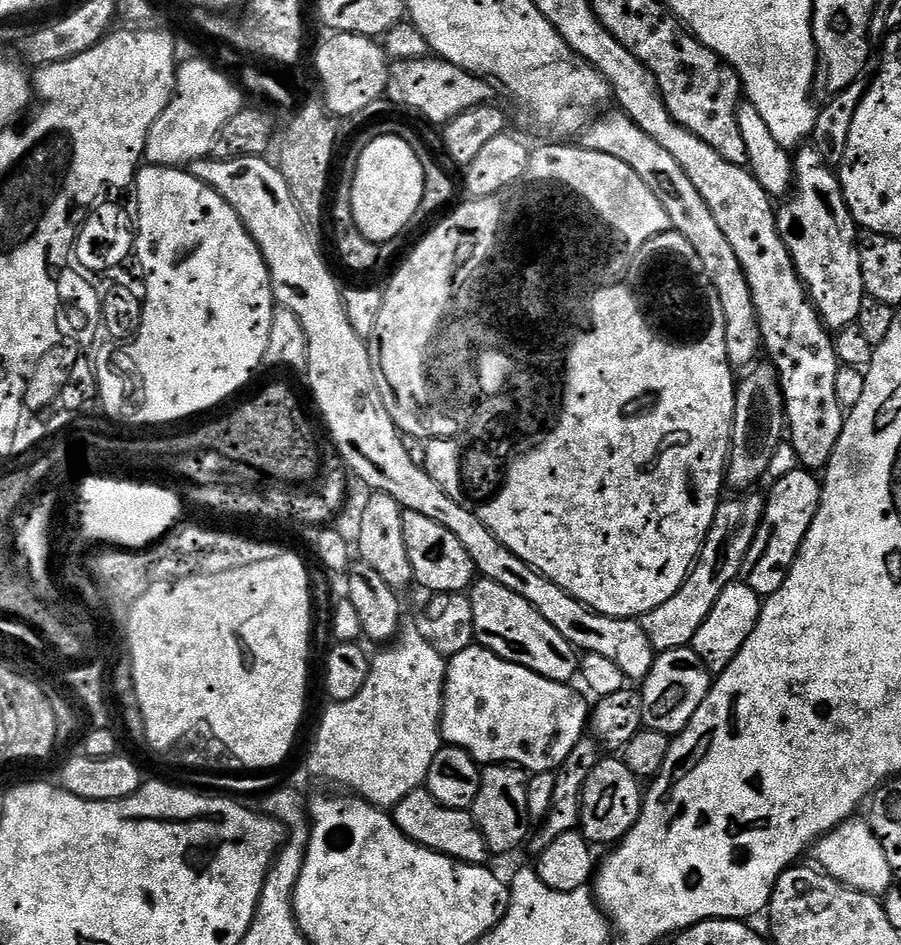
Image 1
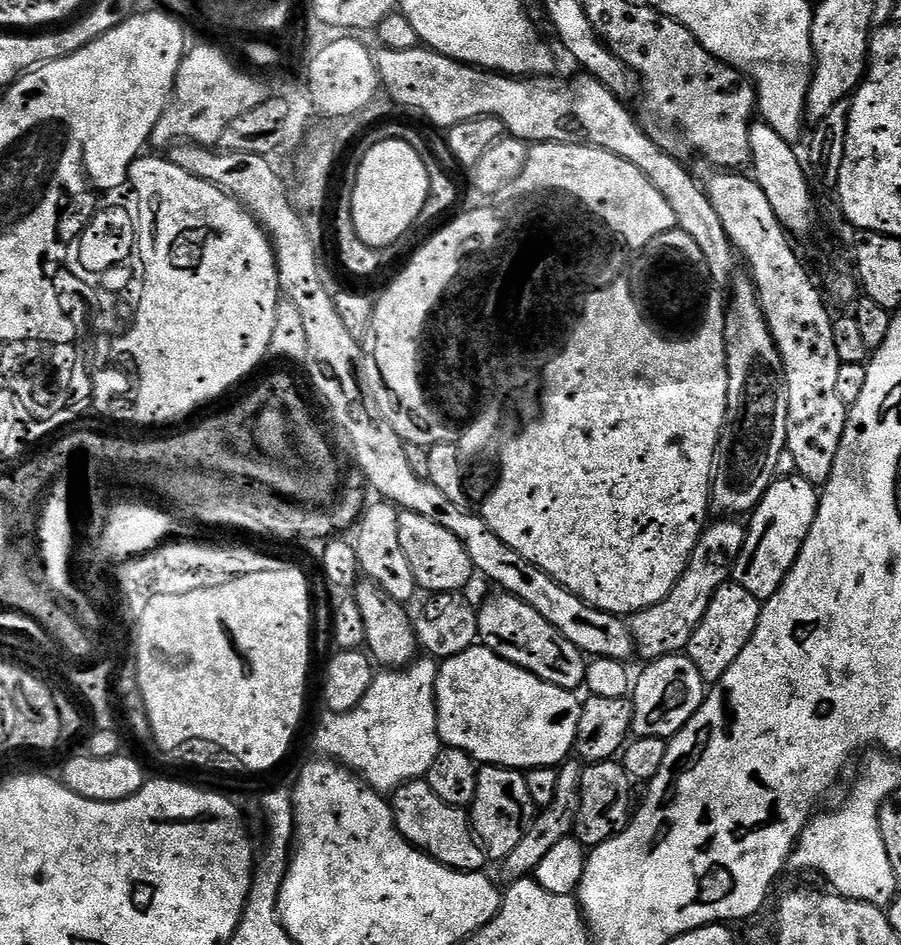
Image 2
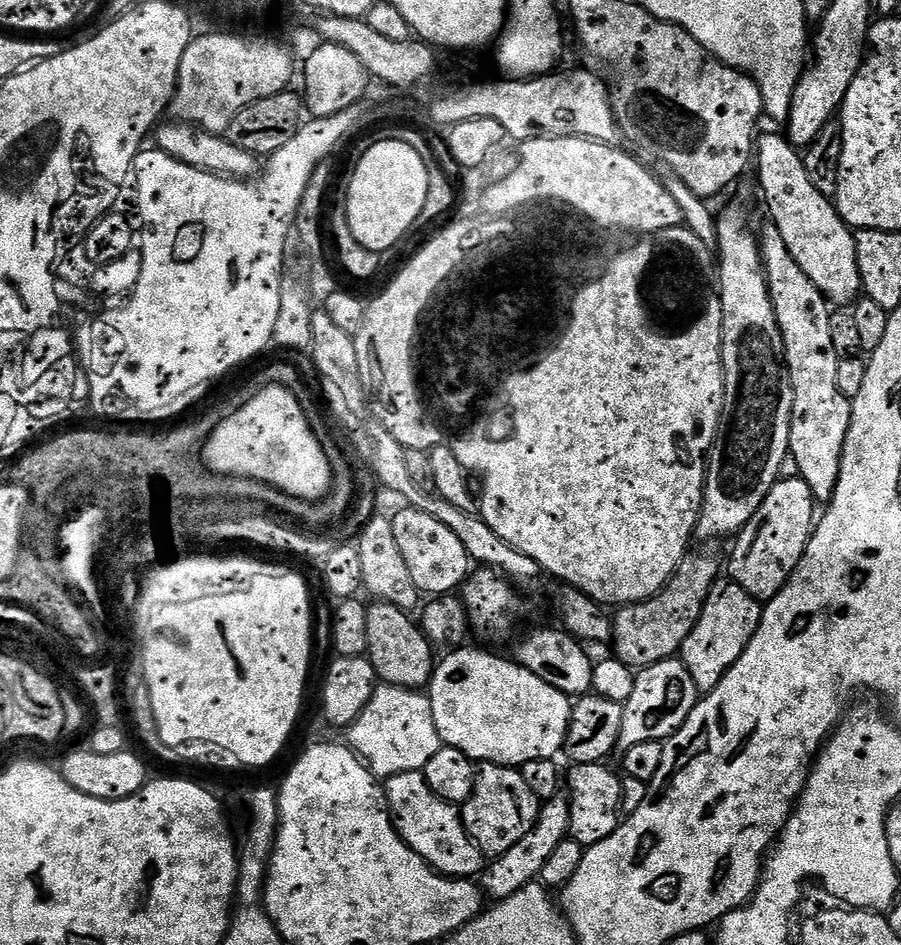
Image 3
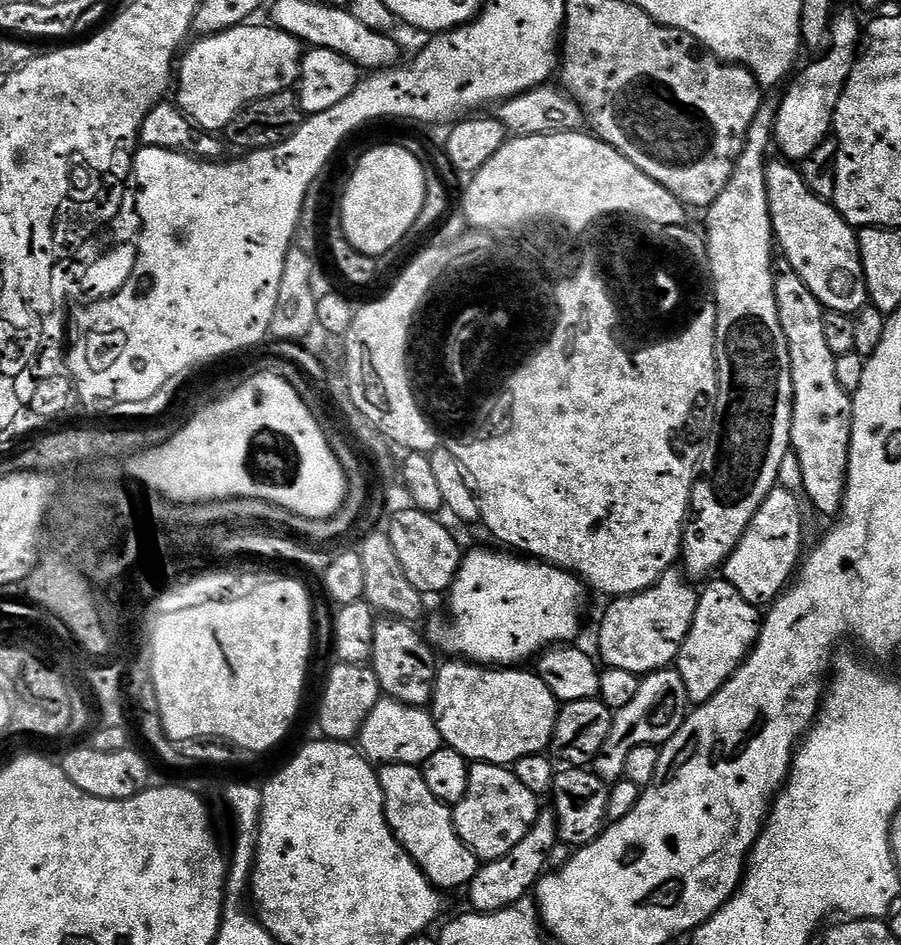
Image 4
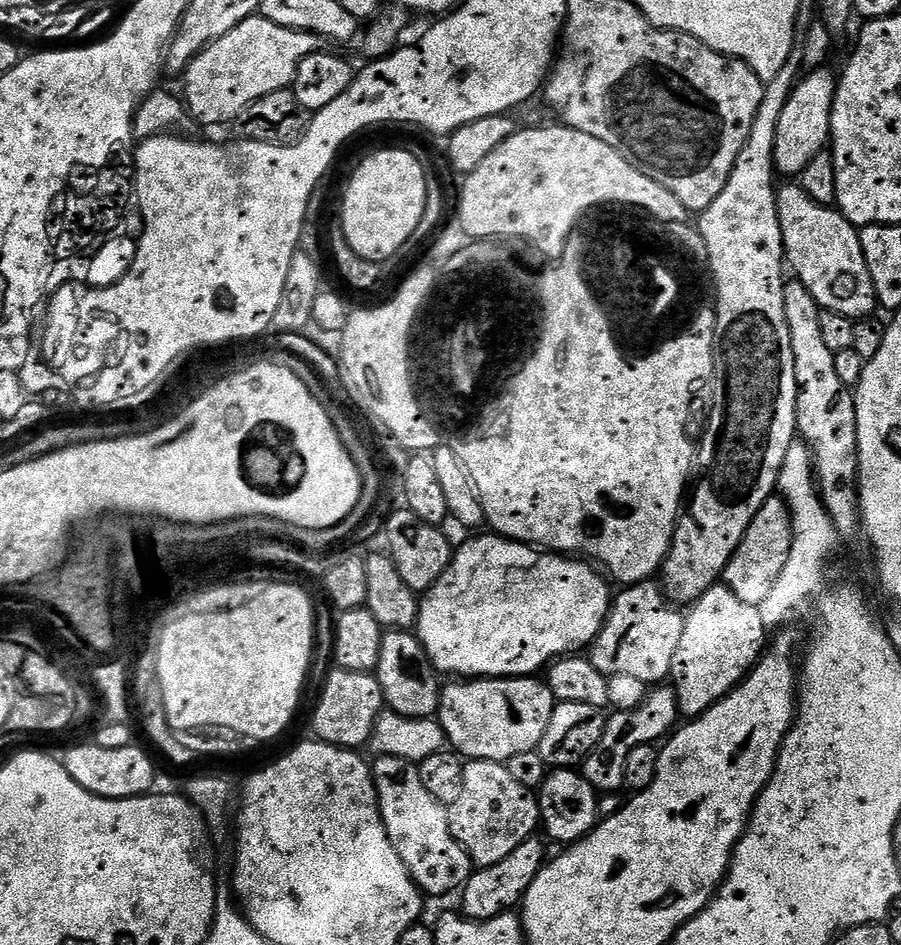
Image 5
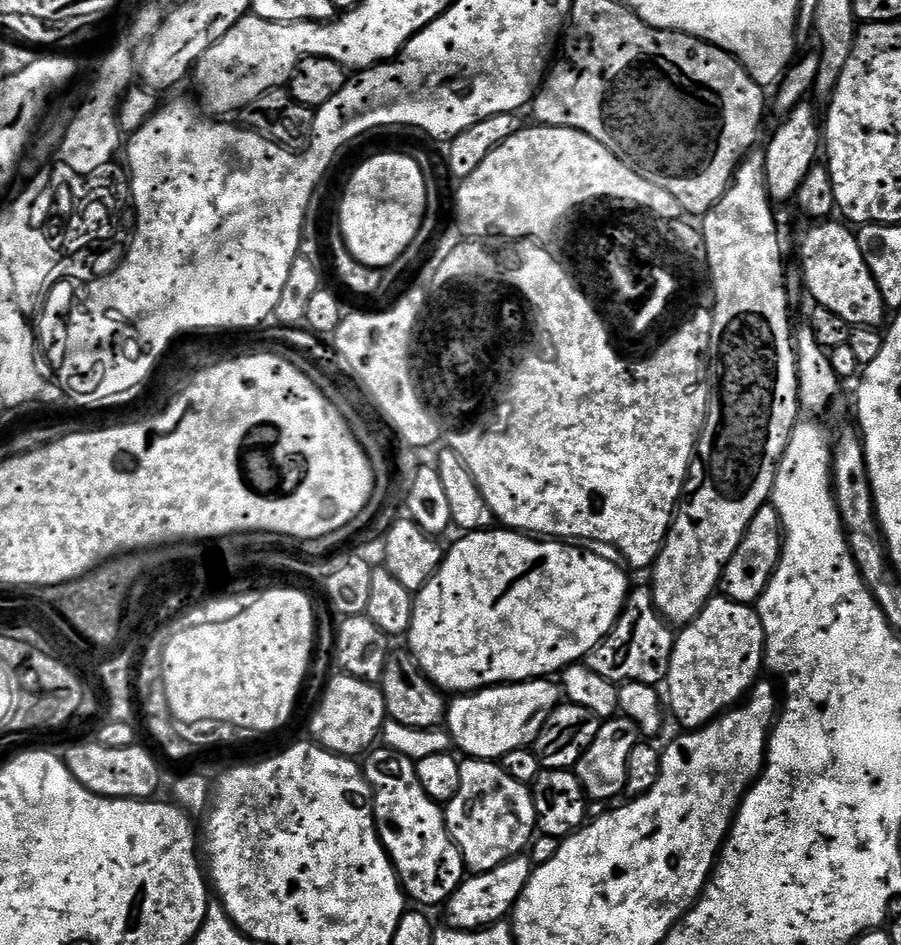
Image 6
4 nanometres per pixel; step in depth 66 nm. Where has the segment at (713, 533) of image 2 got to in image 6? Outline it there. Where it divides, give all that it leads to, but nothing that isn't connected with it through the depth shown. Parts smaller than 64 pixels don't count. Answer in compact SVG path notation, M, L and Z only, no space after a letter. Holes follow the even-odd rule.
M633 587L628 593L628 600L624 603L618 622L610 630L610 634L606 634L604 641L586 657L586 663L590 670L594 670L594 674L602 674L602 678L617 686L630 682L660 686L667 681L675 645L676 636L656 608L651 587Z

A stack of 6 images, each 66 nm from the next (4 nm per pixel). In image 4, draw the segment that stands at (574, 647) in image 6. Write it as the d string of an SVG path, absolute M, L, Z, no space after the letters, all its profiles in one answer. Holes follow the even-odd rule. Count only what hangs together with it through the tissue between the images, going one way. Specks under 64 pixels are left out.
M480 548L477 552L472 552L463 557L460 561L460 569L456 575L455 582L446 593L448 599L448 612L452 615L452 621L444 624L441 628L436 628L432 632L431 639L438 645L441 653L449 652L447 655L452 658L469 661L473 664L482 664L485 666L520 666L523 660L531 661L541 650L547 650L553 646L564 646L572 640L580 632L580 615L584 612L584 592L586 593L586 585L575 572L568 572L565 568L557 568L555 564L545 564L535 558L525 558L520 554L513 554L508 550L500 550L504 552L491 552L488 548Z

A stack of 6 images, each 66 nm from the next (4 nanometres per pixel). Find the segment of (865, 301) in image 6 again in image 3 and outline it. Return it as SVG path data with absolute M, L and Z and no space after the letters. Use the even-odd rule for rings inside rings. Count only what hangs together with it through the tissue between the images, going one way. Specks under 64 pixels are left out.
M768 132L762 136L754 144L754 172L756 168L760 192L768 207L767 219L775 224L778 234L782 234L786 250L790 250L794 262L802 266L806 278L810 278L833 305L851 305L862 292L853 229L844 223L835 203L810 182L804 157L788 141L787 135Z

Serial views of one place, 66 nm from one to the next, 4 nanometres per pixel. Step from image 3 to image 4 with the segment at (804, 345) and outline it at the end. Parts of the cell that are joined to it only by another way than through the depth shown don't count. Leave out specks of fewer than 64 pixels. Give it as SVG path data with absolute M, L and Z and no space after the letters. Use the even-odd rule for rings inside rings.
M787 266L781 267L779 269L778 275L776 277L776 285L774 286L774 298L778 302L778 318L782 318L782 330L786 333L786 342L788 343L788 349L790 350L790 374L792 375L792 425L790 426L790 434L792 435L792 446L790 449L791 455L796 456L798 458L798 464L800 466L800 485L802 487L803 495L806 497L808 495L808 500L812 503L812 508L816 512L821 512L824 516L836 516L839 517L841 513L844 511L844 495L846 494L846 490L848 489L848 463L850 462L850 446L852 445L852 396L846 390L842 390L842 386L838 383L838 374L834 374L834 366L836 365L836 356L834 354L830 354L830 346L826 342L826 333L824 326L824 314L825 307L822 302L818 302L818 298L814 298L814 294L810 290L810 286L806 286L806 282L802 282L802 278L798 278L798 274L794 271L793 268L789 268Z

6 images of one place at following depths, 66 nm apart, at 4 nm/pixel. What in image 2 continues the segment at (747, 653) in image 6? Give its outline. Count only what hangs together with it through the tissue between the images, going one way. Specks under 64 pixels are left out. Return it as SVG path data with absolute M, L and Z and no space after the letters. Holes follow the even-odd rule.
M729 582L718 586L718 594L710 598L710 606L706 606L706 614L694 630L694 634L688 643L686 654L698 666L698 674L702 674L705 685L711 686L734 666L734 658L746 650L754 630L758 626L758 618L762 602L750 594L750 590L745 590L743 586L738 586L735 582Z

